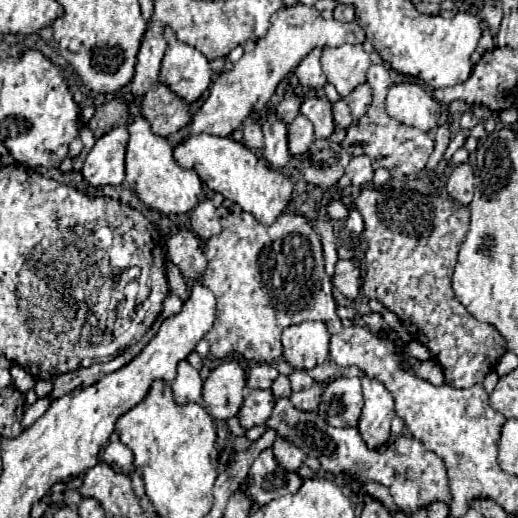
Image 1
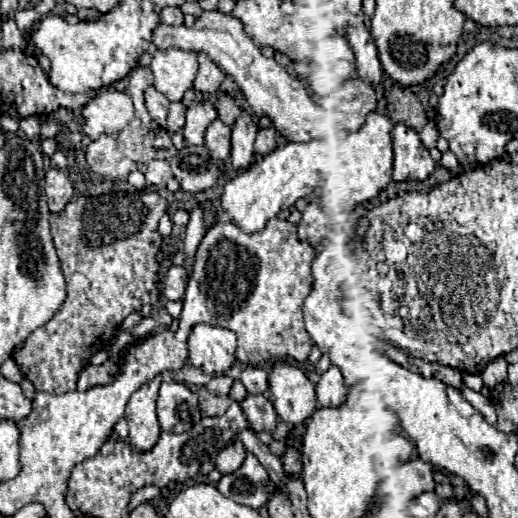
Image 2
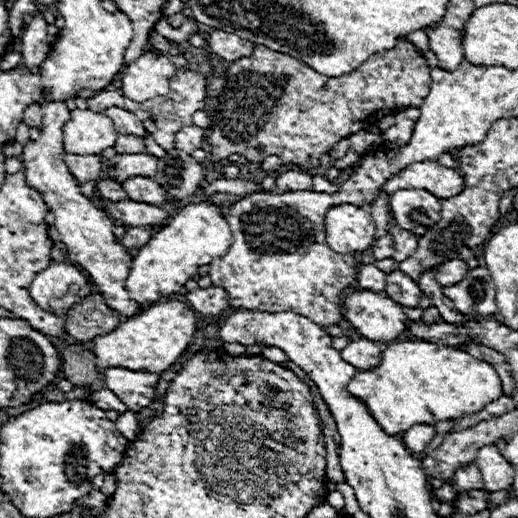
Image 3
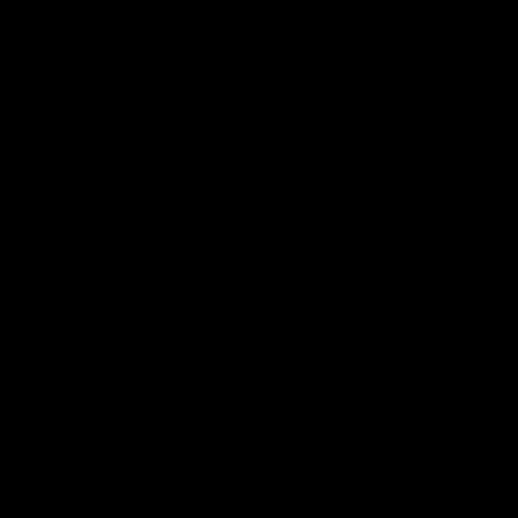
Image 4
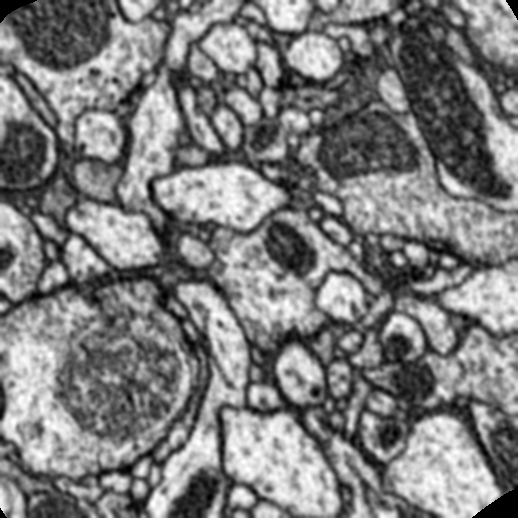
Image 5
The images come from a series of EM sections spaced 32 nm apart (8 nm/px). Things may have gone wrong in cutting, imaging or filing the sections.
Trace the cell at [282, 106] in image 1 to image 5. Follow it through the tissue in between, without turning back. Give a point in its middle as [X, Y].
[207, 102]

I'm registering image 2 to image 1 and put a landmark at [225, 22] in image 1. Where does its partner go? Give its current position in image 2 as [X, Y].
[294, 27]

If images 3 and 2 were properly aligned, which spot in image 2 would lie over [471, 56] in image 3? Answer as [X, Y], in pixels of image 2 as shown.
[15, 428]

